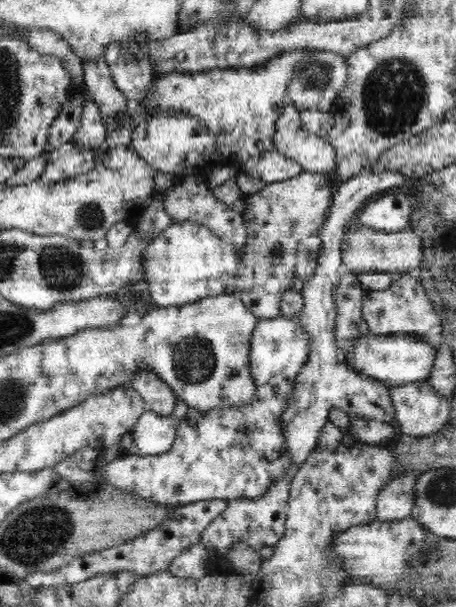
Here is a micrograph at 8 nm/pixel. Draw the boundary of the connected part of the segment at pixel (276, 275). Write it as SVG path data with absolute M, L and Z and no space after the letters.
M303 172L297 177L286 181L276 181L267 184L261 191L246 195L245 211L242 214L246 225L247 245L240 255L236 273L236 294L260 320L268 320L281 316L280 303L284 292L292 289L292 279L296 277L295 265L297 260L297 248L300 241L311 236L319 236L322 224L327 219L330 207L333 203L334 187L327 182L324 175L318 173Z

